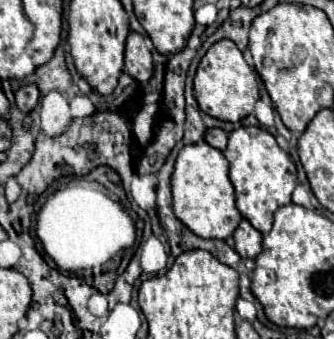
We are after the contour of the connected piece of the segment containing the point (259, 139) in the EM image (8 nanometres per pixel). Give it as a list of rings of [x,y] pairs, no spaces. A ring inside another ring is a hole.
[[[239,127],[229,135],[225,151],[229,161],[229,177],[235,187],[237,209],[261,233],[269,233],[273,225],[273,213],[277,207],[291,203],[291,193],[297,185],[297,169],[289,153],[283,151],[275,137],[261,127]]]

